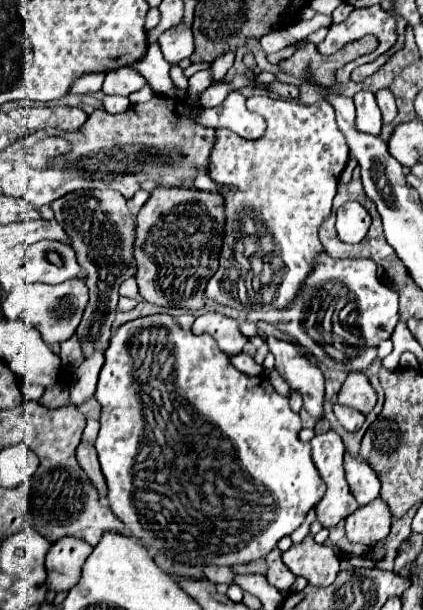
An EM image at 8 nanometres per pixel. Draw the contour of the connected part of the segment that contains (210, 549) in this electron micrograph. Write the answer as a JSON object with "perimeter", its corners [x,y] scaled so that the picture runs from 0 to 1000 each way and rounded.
{"perimeter":[[[355,516],[336,523],[317,523],[293,530],[274,539],[260,569],[251,572],[251,592],[236,608],[232,634],[227,634],[227,657],[241,664],[236,680],[236,710],[227,720],[227,743],[241,766],[241,775],[255,792],[255,825],[270,844],[307,867],[312,880],[359,893],[369,903],[397,910],[411,920],[440,926],[558,926],[558,923],[591,923],[615,913],[629,913],[652,890],[690,877],[719,854],[723,841],[747,831],[761,818],[771,798],[757,785],[738,749],[733,730],[714,726],[704,710],[714,703],[704,677],[681,667],[681,654],[657,648],[629,615],[577,615],[548,602],[539,582],[515,572],[515,562],[496,549],[459,549],[454,543],[435,543],[402,516]]]}

